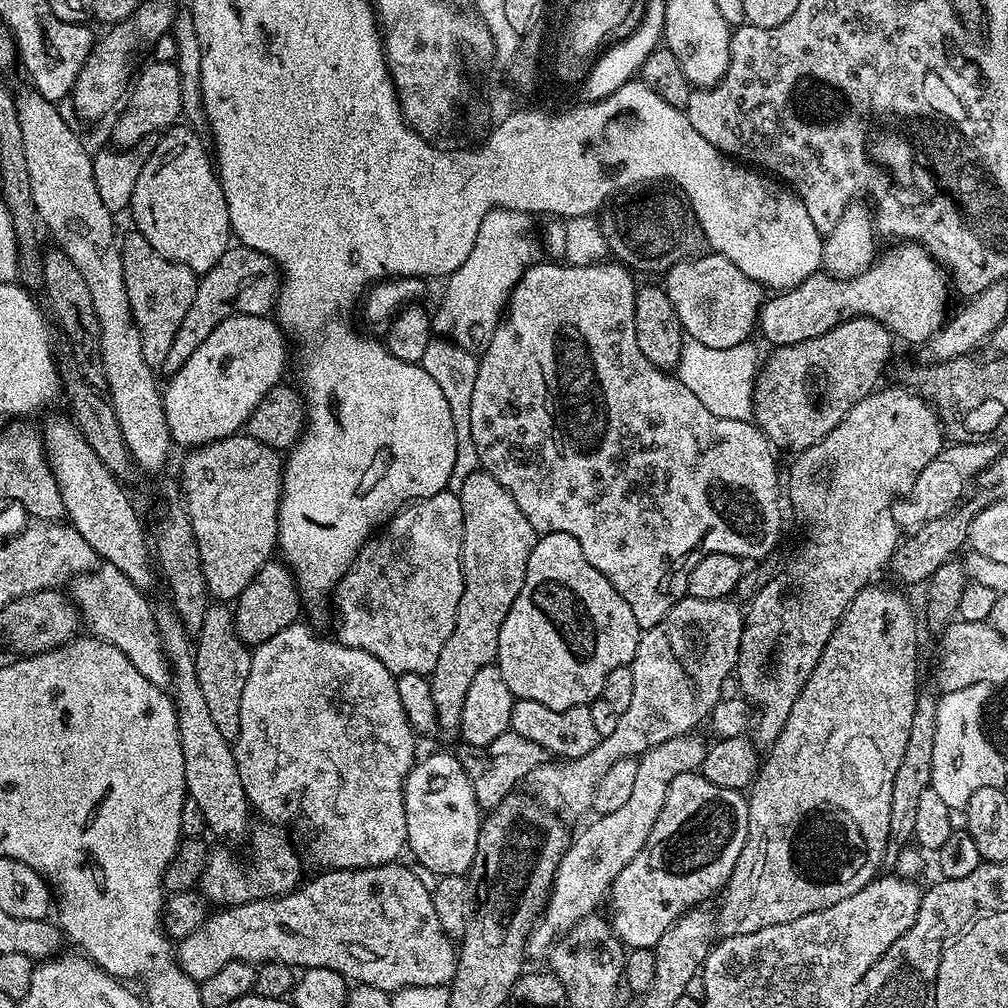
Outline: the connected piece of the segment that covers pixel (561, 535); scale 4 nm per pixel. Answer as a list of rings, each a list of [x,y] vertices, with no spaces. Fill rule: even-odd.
[[[546,532],[537,539],[534,550],[530,550],[530,562],[526,562],[526,578],[522,582],[522,590],[518,590],[518,598],[514,598],[514,606],[510,606],[510,614],[506,614],[506,622],[502,622],[502,634],[498,634],[498,650],[496,651],[495,663],[500,669],[502,678],[506,678],[506,686],[510,686],[513,697],[518,700],[529,700],[530,702],[542,702],[542,706],[550,706],[550,710],[570,710],[571,708],[582,708],[599,700],[602,694],[602,686],[606,686],[606,678],[613,670],[623,664],[631,665],[634,654],[638,650],[640,633],[642,629],[634,618],[634,610],[610,586],[610,582],[590,562],[586,562],[586,554],[582,554],[582,546],[578,546],[575,538],[565,532]]]

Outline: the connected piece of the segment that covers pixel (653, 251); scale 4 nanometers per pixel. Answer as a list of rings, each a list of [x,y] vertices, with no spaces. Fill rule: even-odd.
[[[648,186],[643,190],[633,191],[631,194],[621,194],[609,200],[598,216],[602,234],[605,236],[605,242],[608,243],[609,253],[619,263],[637,273],[640,271],[664,274],[678,262],[695,260],[696,257],[703,256],[706,252],[704,231],[694,210],[679,191],[667,192],[664,188],[667,187]]]

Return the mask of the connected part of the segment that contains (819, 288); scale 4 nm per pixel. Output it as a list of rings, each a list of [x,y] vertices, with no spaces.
[[[900,242],[895,245],[897,248],[892,248],[884,257],[881,255],[879,258],[873,259],[869,264],[865,272],[859,272],[856,276],[845,276],[843,278],[839,276],[831,275],[823,270],[814,273],[810,278],[806,278],[798,286],[781,291],[773,298],[765,299],[764,305],[760,307],[760,314],[758,317],[758,332],[761,332],[766,339],[769,340],[769,345],[779,346],[782,344],[797,344],[798,342],[806,342],[810,338],[818,338],[818,334],[826,334],[826,330],[830,330],[834,326],[838,326],[841,320],[849,320],[855,316],[869,316],[874,318],[878,322],[882,322],[882,326],[886,326],[893,337],[905,340],[908,344],[923,345],[925,341],[929,340],[936,331],[943,328],[946,321],[946,313],[944,314],[944,307],[948,304],[948,292],[950,293],[950,277],[942,267],[939,260],[928,251],[927,248],[923,248],[920,244],[915,242]]]

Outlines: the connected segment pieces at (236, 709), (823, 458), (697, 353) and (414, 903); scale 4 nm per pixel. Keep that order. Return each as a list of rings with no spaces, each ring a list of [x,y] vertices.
[[[224,602],[209,603],[206,618],[202,618],[202,627],[194,636],[196,677],[198,686],[202,686],[210,718],[214,718],[214,726],[218,726],[222,738],[230,742],[238,738],[242,690],[246,690],[246,678],[250,678],[252,654],[253,649],[244,644],[235,632],[233,609]]]
[[[881,387],[879,390],[872,392],[866,398],[862,398],[862,402],[855,404],[846,414],[846,418],[842,418],[842,422],[838,422],[838,426],[834,426],[834,430],[830,430],[830,434],[826,434],[826,438],[822,438],[817,444],[805,448],[802,452],[795,453],[794,459],[796,461],[793,462],[792,469],[786,472],[787,503],[788,500],[792,503],[792,512],[804,523],[804,532],[808,537],[805,538],[804,545],[797,550],[796,557],[785,568],[783,565],[777,571],[776,577],[770,582],[766,582],[766,586],[762,586],[762,590],[758,590],[756,597],[747,605],[742,642],[740,643],[740,656],[736,659],[736,671],[734,673],[735,679],[740,679],[741,689],[739,688],[739,691],[758,713],[754,720],[754,732],[756,730],[757,737],[755,736],[755,739],[761,745],[764,743],[764,746],[770,746],[780,736],[782,726],[786,726],[786,718],[790,714],[802,686],[806,686],[810,674],[814,674],[814,666],[818,666],[818,658],[822,658],[822,650],[826,650],[826,642],[830,642],[842,614],[851,606],[859,592],[863,588],[869,587],[875,581],[872,579],[883,568],[885,571],[889,567],[892,555],[896,553],[896,547],[900,545],[902,539],[901,528],[898,522],[894,520],[891,508],[898,498],[903,498],[908,494],[911,487],[914,486],[915,479],[929,465],[930,460],[939,454],[942,445],[945,443],[945,433],[942,431],[941,422],[936,416],[936,409],[932,405],[907,387],[883,388]]]
[[[691,338],[685,339],[680,355],[680,363],[674,372],[686,390],[694,390],[698,402],[718,414],[718,418],[752,420],[752,395],[756,385],[756,374],[762,364],[762,356],[756,353],[752,342],[745,342],[729,348],[702,346],[702,342]]]
[[[393,862],[373,868],[335,868],[324,870],[312,881],[284,896],[266,900],[251,900],[232,908],[213,911],[194,934],[179,941],[174,948],[174,959],[191,980],[197,982],[218,974],[226,962],[246,962],[259,966],[277,960],[292,965],[293,969],[325,968],[342,974],[345,980],[374,986],[395,994],[402,988],[451,985],[456,976],[458,948],[438,926],[429,885],[420,881],[419,871],[411,872],[404,862]]]

